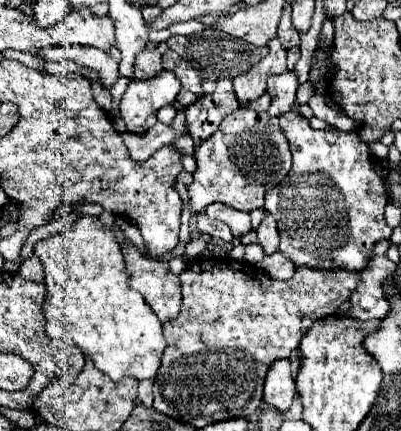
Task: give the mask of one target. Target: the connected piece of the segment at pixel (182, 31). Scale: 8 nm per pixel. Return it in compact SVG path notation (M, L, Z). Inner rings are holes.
M191 20L173 24L168 29L175 35L191 36L191 34L198 34L199 32L203 32L203 30L215 29L215 22L204 25L196 20Z

